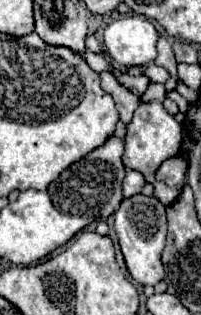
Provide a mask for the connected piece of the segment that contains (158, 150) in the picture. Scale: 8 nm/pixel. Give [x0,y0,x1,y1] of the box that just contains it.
[122,102,182,182]

